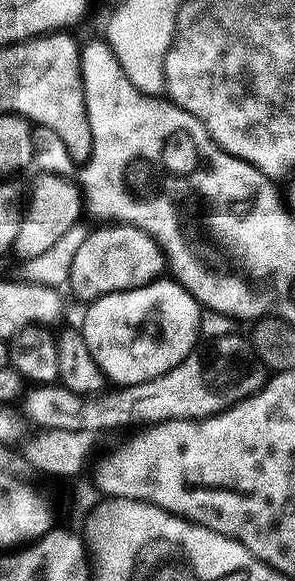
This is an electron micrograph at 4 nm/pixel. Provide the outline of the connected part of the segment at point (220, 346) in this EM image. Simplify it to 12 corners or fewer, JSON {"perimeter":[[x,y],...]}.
{"perimeter":[[230,333],[132,387],[35,385],[36,428],[98,433],[208,419],[262,391],[268,367]]}

